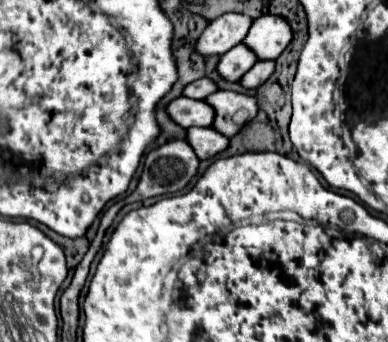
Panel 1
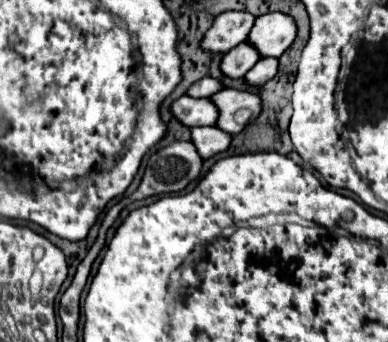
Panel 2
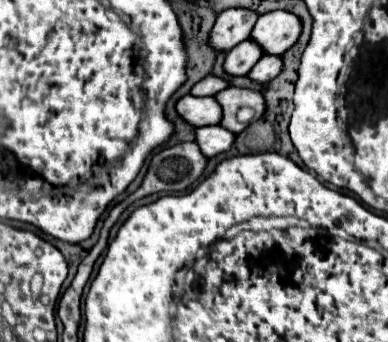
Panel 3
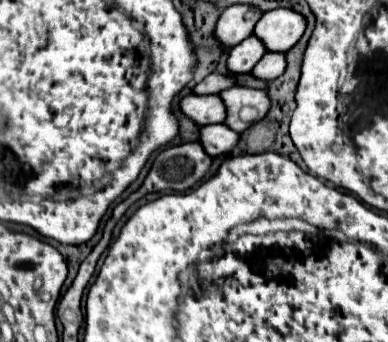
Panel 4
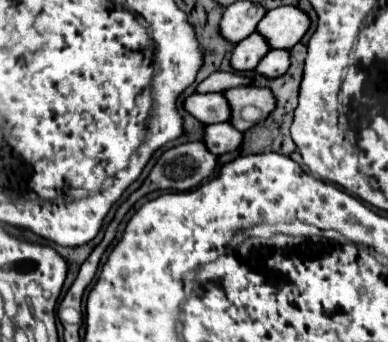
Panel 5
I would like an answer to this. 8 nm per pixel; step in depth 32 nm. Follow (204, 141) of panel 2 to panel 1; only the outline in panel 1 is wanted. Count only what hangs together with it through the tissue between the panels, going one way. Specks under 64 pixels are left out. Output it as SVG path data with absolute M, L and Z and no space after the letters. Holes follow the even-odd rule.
M188 128L186 132L188 132L186 142L192 146L194 154L200 160L212 158L218 152L224 152L230 142L226 136L222 136L220 132L212 130L212 128Z

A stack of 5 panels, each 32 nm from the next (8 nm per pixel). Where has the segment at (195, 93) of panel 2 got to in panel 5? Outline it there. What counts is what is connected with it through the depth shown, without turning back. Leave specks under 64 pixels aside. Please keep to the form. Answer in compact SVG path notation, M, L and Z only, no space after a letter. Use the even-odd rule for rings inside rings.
M214 72L212 76L208 76L208 80L200 82L196 92L200 94L210 94L210 92L224 92L232 86L246 86L250 84L248 78L240 76L240 74L232 74L232 72Z

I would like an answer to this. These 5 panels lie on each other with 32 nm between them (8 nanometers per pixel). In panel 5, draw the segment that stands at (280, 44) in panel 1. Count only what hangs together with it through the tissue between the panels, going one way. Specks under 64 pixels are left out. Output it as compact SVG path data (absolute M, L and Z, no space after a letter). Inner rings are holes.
M280 6L268 10L258 22L256 32L272 50L290 50L308 30L310 20L294 6Z

